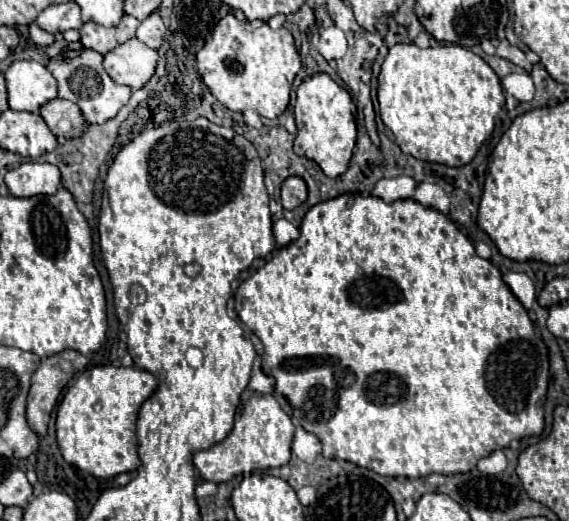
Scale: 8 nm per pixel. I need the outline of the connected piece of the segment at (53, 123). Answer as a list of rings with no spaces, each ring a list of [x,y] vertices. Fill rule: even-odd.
[[[52,99],[40,107],[40,115],[50,131],[60,139],[78,137],[84,131],[84,117],[80,109],[66,99]]]

